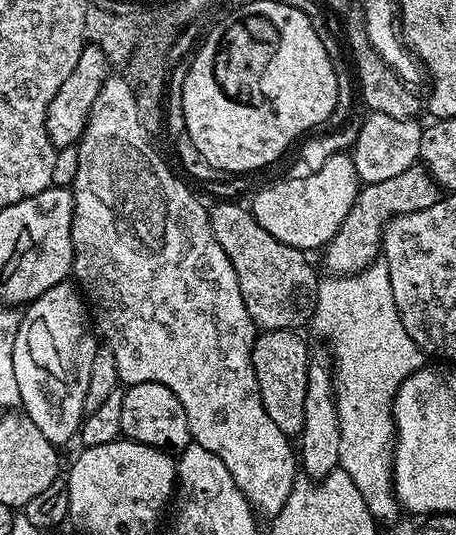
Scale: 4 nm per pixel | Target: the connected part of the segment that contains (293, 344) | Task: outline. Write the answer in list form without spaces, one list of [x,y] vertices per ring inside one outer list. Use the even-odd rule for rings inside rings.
[[[262,331],[254,340],[254,348],[252,349],[252,365],[256,373],[256,381],[260,389],[260,401],[264,405],[264,409],[268,409],[268,417],[272,417],[272,422],[278,426],[280,433],[297,437],[301,435],[304,429],[304,397],[308,393],[308,365],[310,364],[311,348],[306,348],[306,343],[301,339],[298,331]]]

